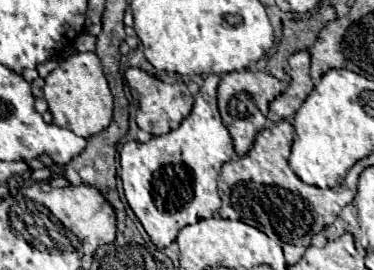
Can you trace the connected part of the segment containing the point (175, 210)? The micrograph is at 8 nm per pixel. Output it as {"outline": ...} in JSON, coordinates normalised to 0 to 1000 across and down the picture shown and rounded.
{"outline":[[[578,274],[545,289],[508,430],[471,481],[412,504],[401,526],[337,526],[321,548],[321,659],[337,748],[422,919],[465,896],[492,837],[588,778],[578,652],[594,607],[626,585],[626,541],[578,393],[583,296]]]}

